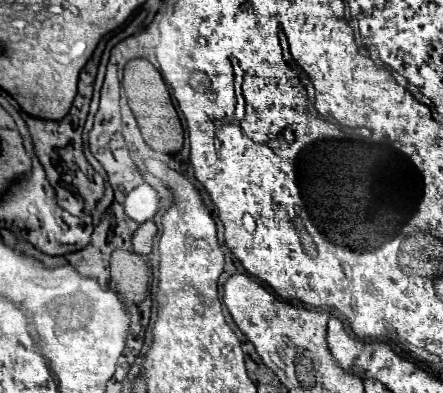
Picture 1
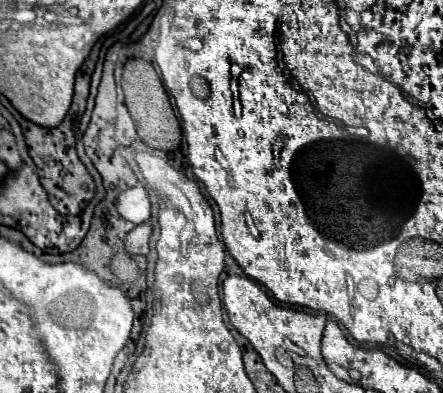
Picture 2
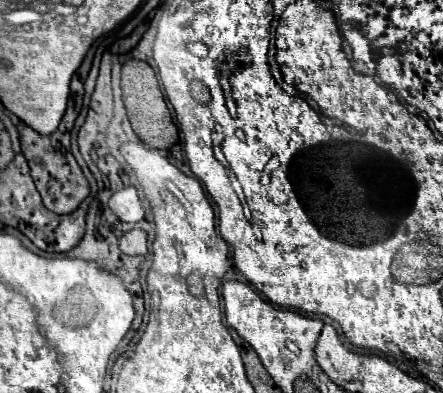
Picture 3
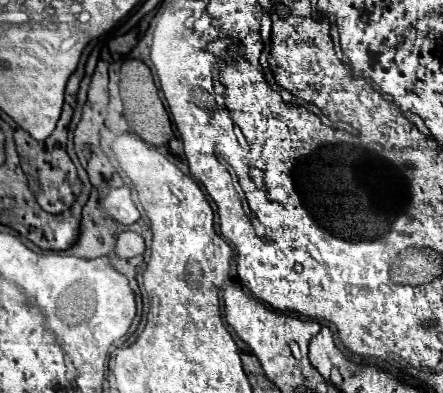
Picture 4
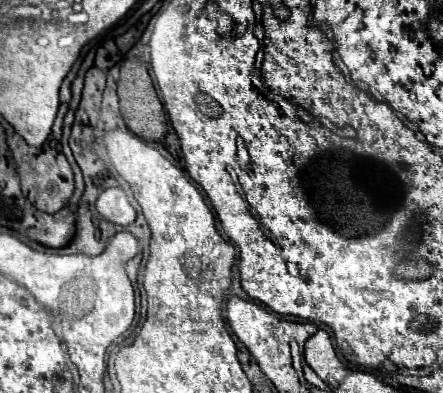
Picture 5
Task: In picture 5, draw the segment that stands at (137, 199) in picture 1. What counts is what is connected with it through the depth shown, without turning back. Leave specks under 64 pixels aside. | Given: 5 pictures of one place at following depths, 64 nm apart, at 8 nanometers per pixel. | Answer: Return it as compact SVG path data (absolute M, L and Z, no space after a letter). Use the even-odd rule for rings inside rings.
M108 188L104 190L96 200L96 210L110 222L126 226L132 224L136 218L134 208L130 206L126 194L120 188Z

